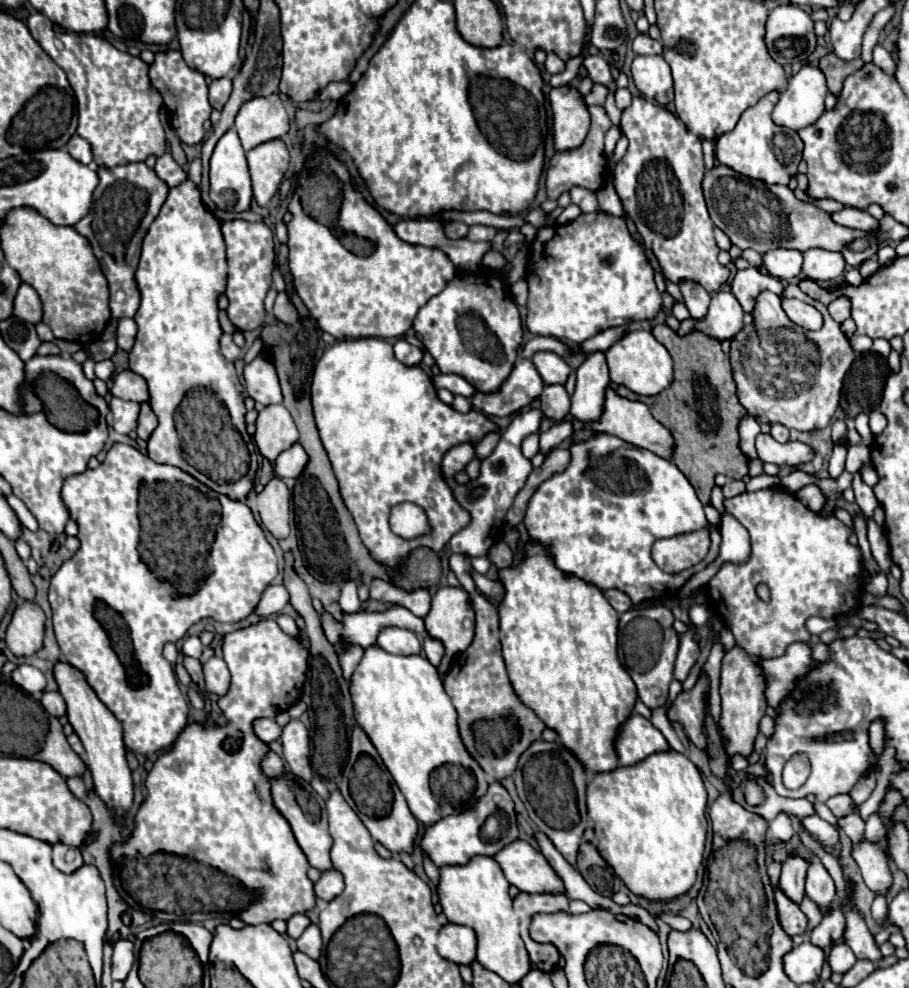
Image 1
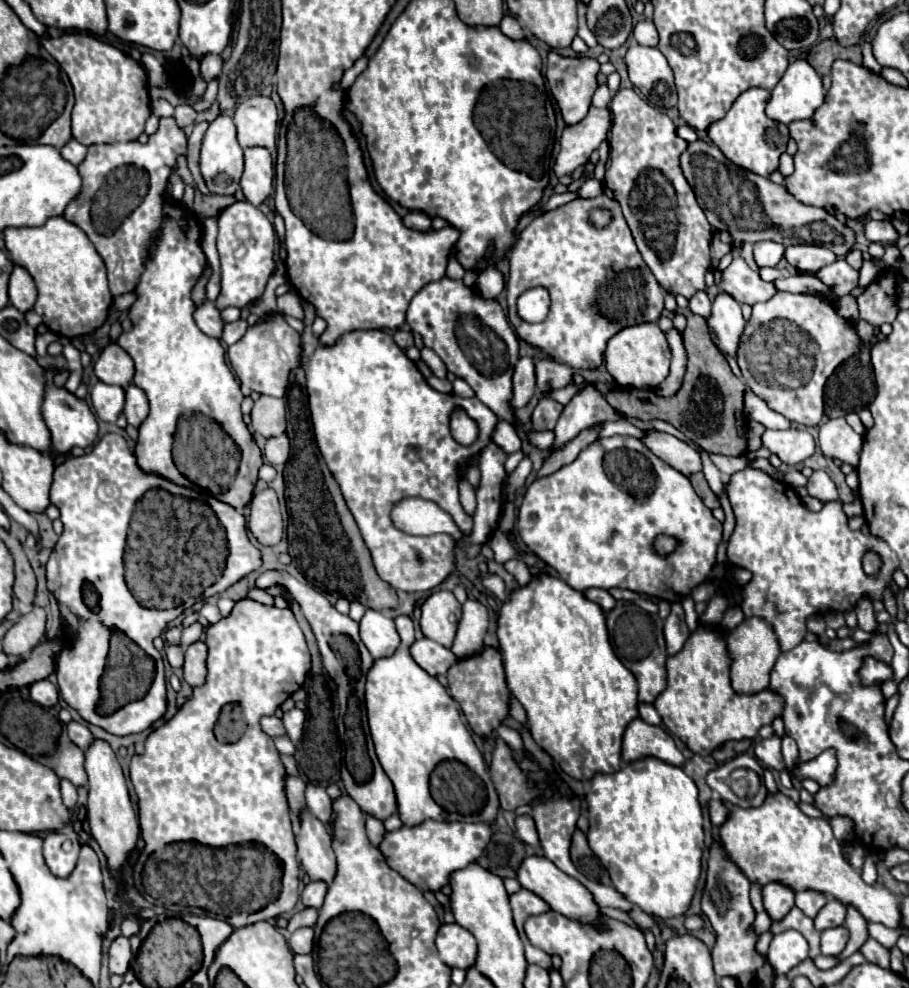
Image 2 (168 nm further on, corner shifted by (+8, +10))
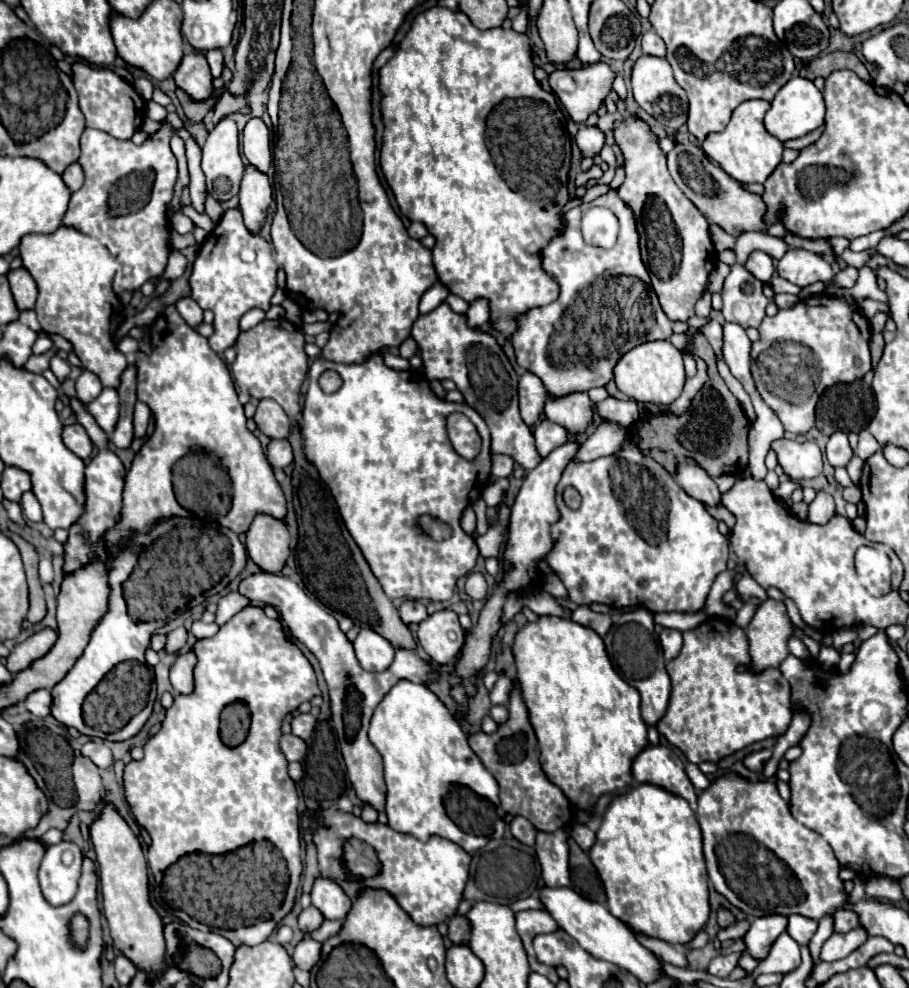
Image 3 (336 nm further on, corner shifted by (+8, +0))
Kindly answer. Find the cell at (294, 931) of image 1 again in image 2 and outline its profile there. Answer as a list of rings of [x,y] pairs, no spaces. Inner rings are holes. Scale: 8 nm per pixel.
[[[304,908],[302,912],[294,914],[290,918],[290,924],[288,924],[288,932],[294,932],[302,926],[314,926],[316,924],[316,918],[318,918],[318,910],[316,908]]]

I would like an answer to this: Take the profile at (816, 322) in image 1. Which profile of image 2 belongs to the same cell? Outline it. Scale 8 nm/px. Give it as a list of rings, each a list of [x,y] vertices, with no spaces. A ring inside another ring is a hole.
[[[734,256],[732,264],[722,272],[722,282],[720,288],[730,294],[738,304],[750,304],[754,306],[756,302],[764,302],[764,296],[776,294],[772,286],[764,288],[764,280],[754,272],[742,256]]]

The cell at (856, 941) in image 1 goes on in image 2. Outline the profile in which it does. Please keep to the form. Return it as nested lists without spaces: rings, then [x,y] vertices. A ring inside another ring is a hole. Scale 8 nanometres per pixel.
[[[874,938],[866,940],[866,944],[860,948],[860,952],[866,956],[868,962],[890,970],[890,952],[882,944],[878,944]]]

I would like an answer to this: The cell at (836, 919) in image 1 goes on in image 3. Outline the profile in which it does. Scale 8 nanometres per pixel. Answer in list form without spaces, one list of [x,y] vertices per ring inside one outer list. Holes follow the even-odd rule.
[[[836,912],[834,914],[834,932],[850,932],[858,928],[858,920],[854,912]]]

